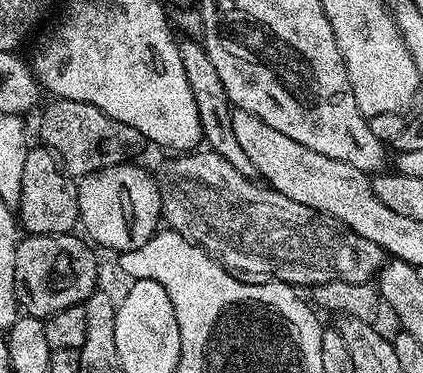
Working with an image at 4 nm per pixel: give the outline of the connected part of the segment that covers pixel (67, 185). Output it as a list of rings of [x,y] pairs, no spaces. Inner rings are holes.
[[[45,146],[31,147],[24,158],[24,182],[20,182],[20,202],[16,216],[23,233],[31,236],[65,236],[79,227],[78,186]]]

